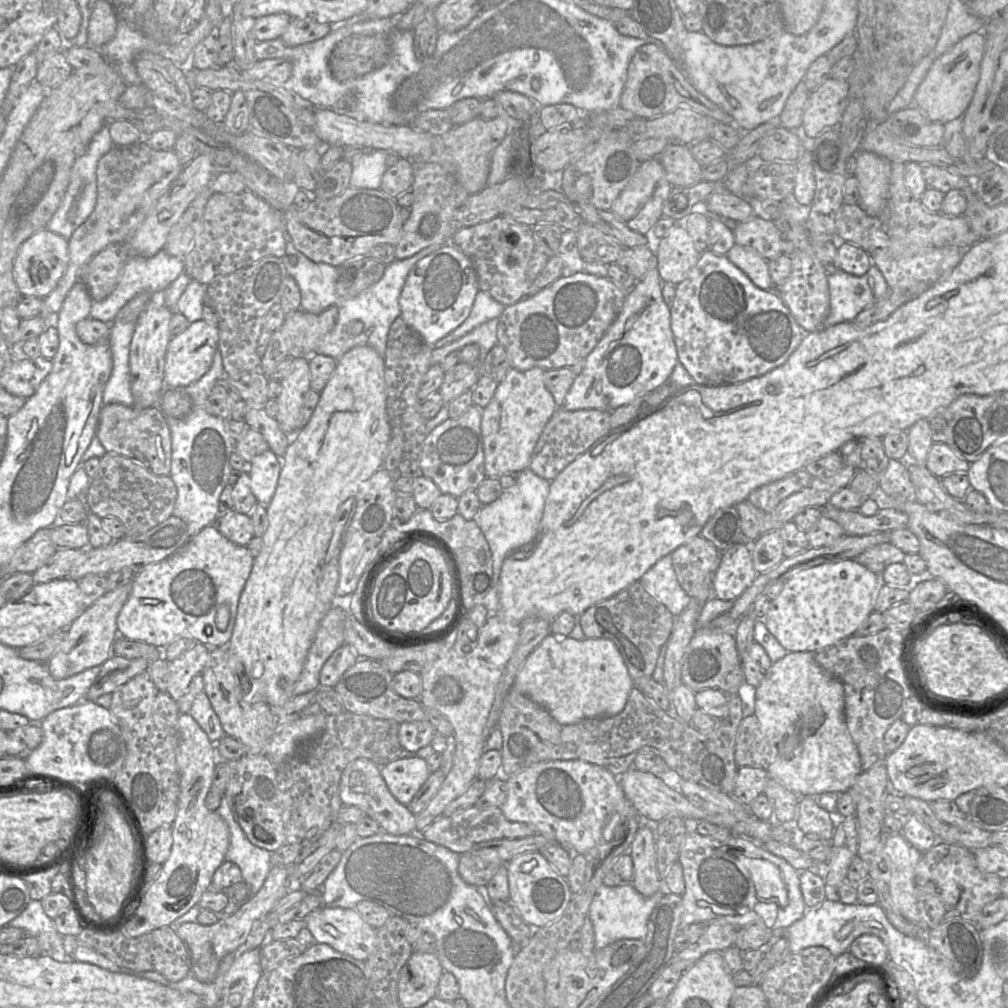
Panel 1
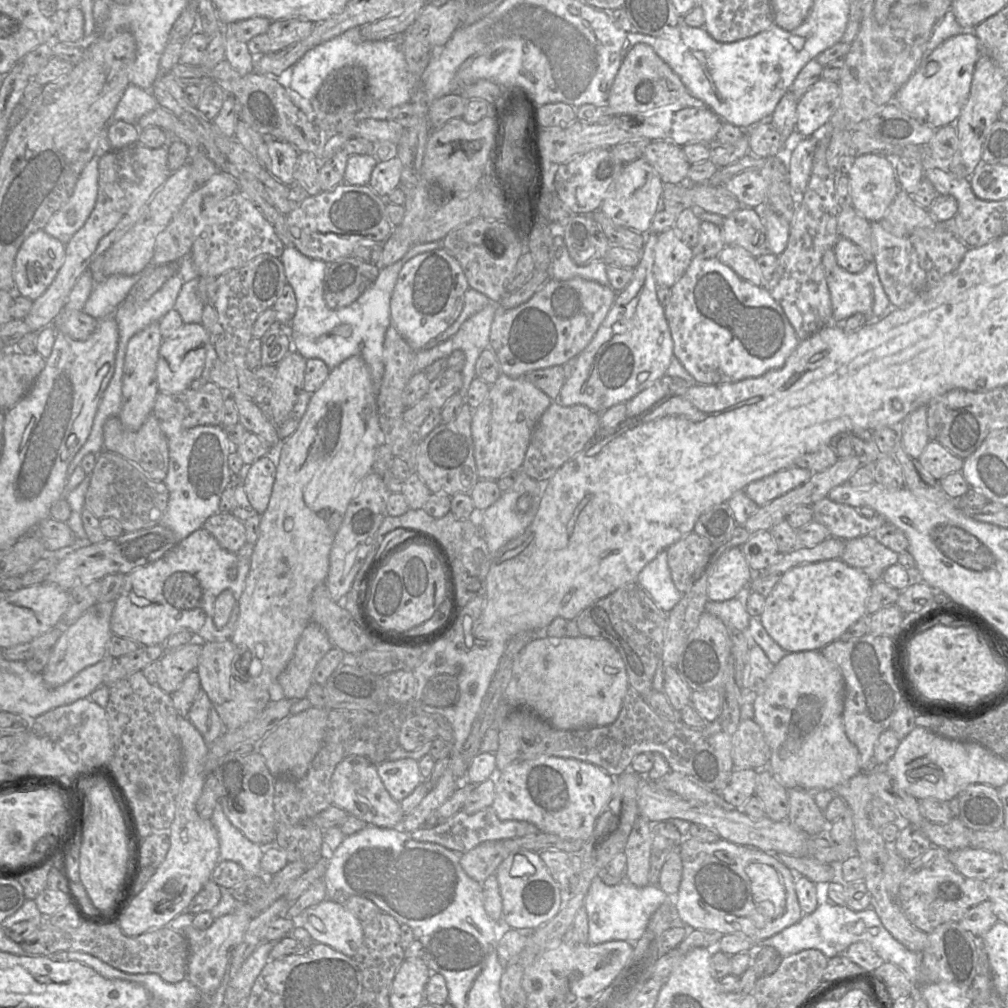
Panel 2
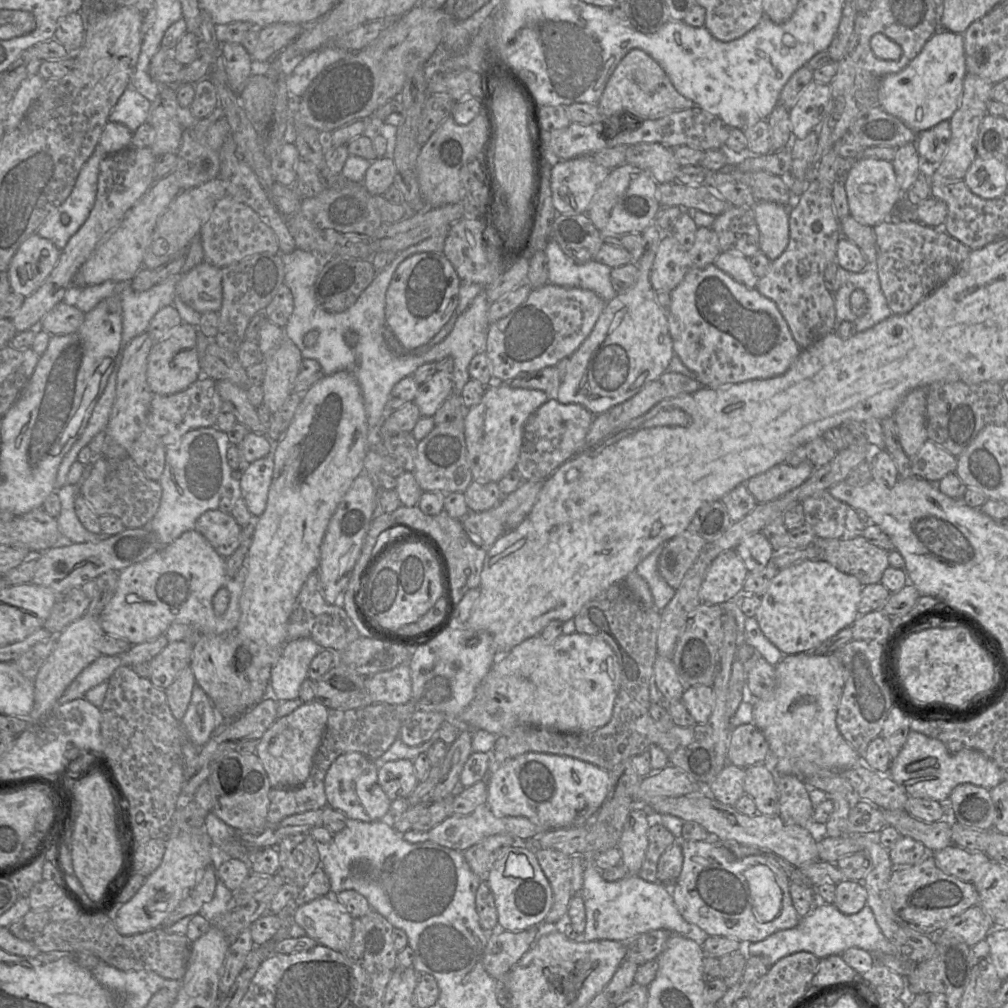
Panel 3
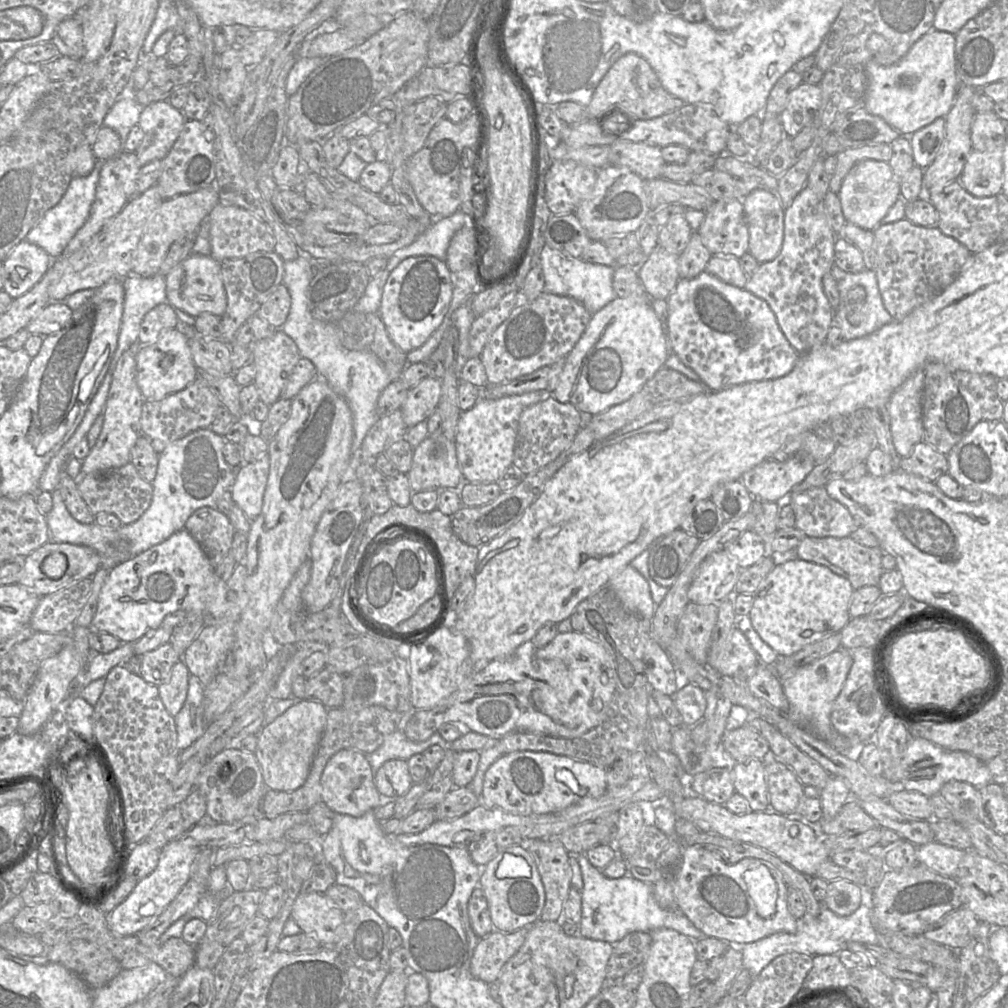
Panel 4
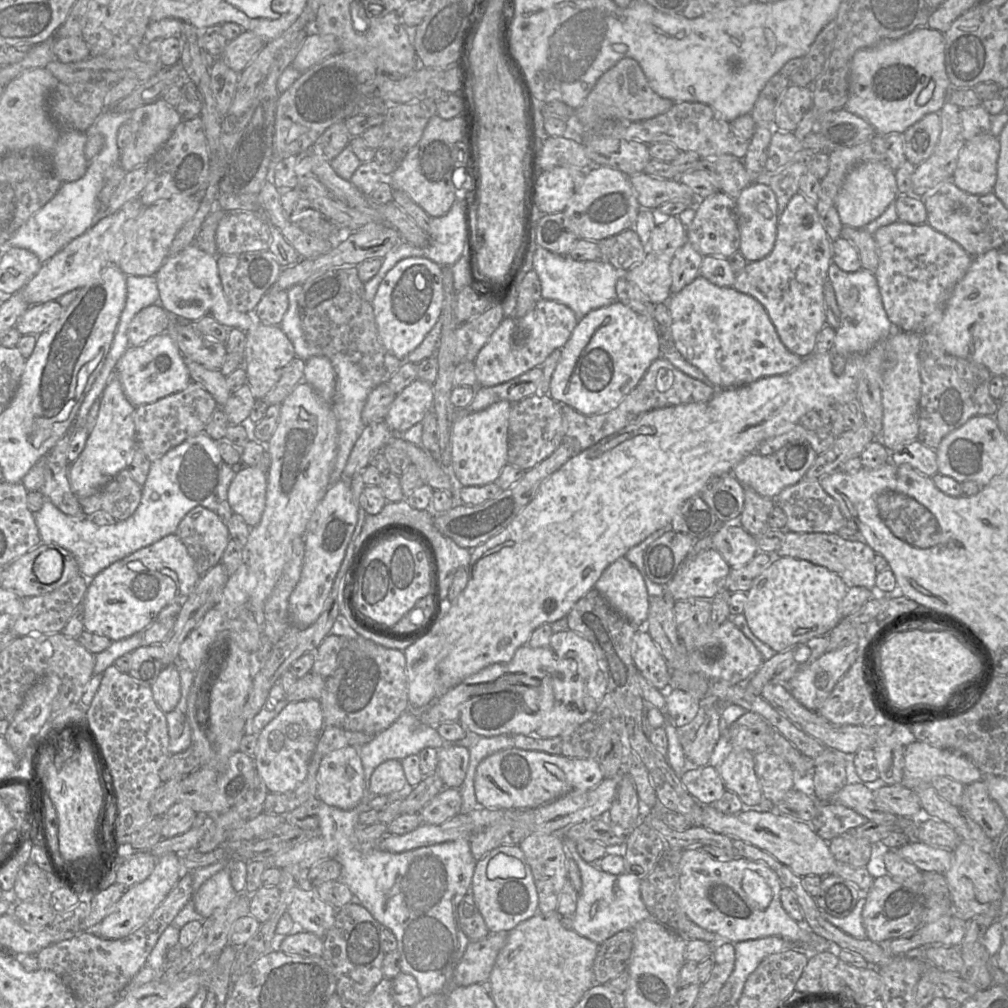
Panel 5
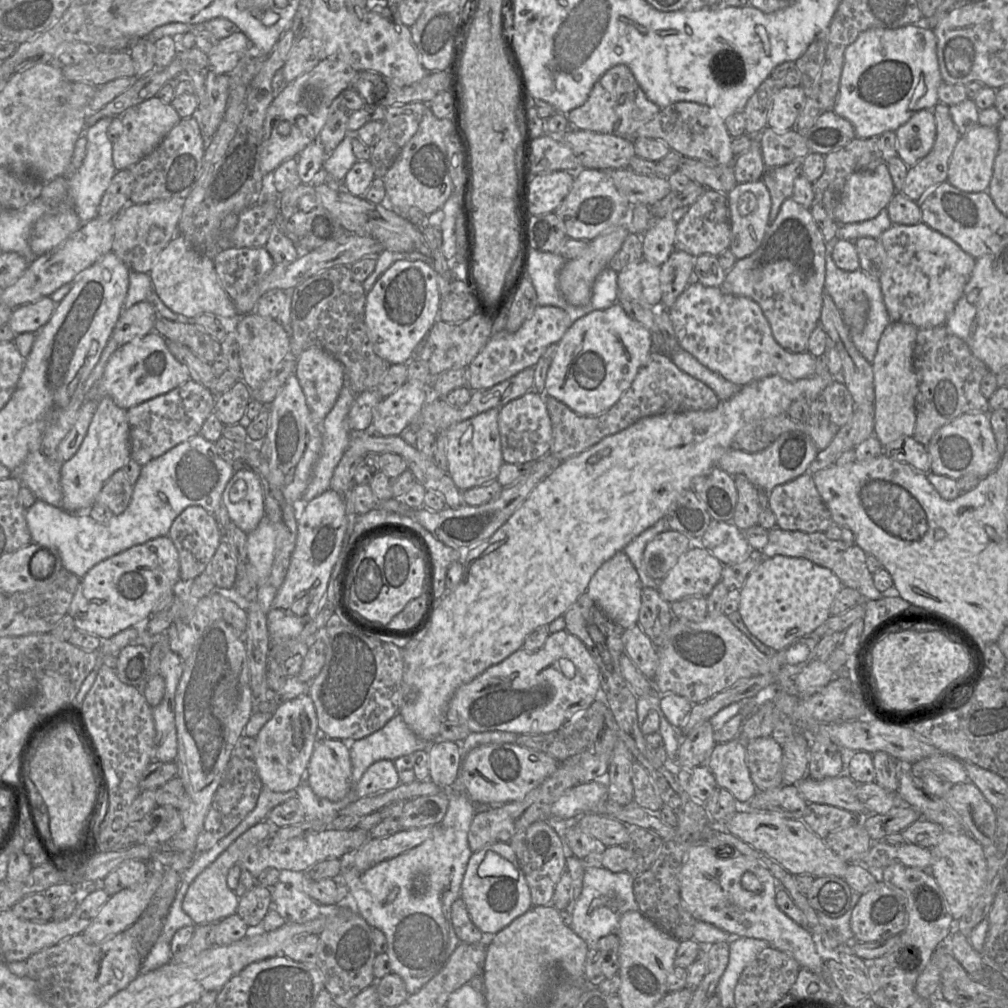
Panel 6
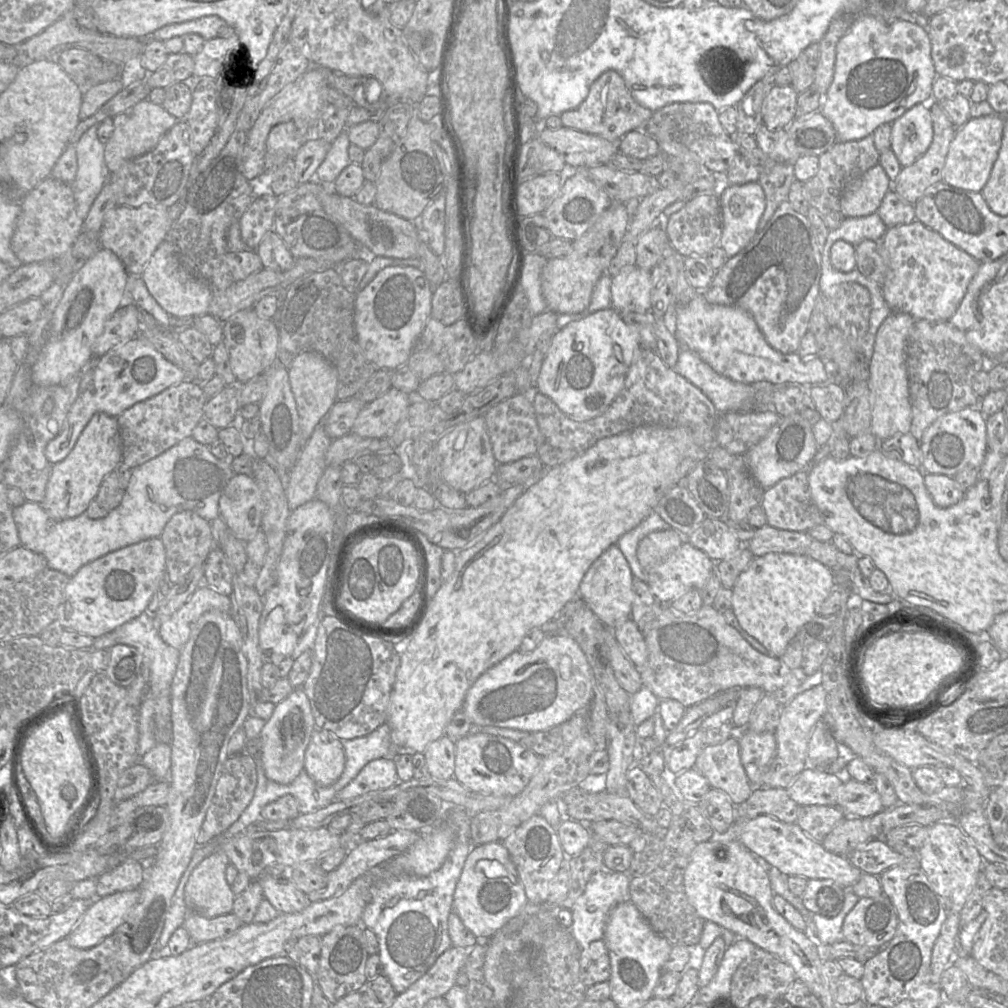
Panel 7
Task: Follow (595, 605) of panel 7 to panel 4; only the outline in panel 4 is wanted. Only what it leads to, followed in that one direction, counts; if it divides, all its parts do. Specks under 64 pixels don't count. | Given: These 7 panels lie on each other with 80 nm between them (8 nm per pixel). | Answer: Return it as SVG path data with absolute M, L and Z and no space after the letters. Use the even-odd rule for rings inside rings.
M630 564L614 574L608 586L623 606L632 613L651 619L655 611L650 587L644 577Z

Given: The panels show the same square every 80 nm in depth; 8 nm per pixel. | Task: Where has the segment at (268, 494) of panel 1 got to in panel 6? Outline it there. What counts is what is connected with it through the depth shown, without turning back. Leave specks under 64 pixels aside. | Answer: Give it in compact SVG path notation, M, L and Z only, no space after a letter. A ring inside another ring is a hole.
M250 469L236 471L228 482L222 504L233 524L249 534L264 517L264 497L257 475Z

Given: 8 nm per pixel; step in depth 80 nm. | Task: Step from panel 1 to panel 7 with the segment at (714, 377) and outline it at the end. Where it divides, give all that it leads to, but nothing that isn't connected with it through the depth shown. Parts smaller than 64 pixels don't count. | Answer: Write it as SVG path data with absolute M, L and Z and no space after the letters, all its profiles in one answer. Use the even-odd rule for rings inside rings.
M698 291L687 305L677 307L675 338L680 346L698 354L717 373L737 382L751 385L759 382L821 384L829 380L826 362L820 357L802 357L797 352L784 354L774 349L768 344L749 312L732 306L710 304L702 291Z

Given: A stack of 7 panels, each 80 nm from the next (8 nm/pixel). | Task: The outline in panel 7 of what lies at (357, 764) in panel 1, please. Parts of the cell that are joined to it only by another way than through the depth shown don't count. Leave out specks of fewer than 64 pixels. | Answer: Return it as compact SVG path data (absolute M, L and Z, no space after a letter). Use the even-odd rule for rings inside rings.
M315 728L305 751L304 770L320 786L330 786L345 767L345 752L333 733Z

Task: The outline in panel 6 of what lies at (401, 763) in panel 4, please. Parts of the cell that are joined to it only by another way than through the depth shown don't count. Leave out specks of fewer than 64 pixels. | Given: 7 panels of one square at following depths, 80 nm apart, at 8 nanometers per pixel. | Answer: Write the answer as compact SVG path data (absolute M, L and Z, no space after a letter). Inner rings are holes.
M379 760L367 768L357 784L352 787L358 799L368 795L391 790L400 784L395 764L392 760Z

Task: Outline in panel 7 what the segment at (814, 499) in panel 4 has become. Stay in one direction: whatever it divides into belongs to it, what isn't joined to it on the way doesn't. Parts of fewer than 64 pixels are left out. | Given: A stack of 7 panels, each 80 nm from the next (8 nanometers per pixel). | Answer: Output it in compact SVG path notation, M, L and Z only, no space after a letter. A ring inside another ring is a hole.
M808 469L765 489L760 506L766 514L767 525L778 529L807 532L824 524L823 516L811 496Z

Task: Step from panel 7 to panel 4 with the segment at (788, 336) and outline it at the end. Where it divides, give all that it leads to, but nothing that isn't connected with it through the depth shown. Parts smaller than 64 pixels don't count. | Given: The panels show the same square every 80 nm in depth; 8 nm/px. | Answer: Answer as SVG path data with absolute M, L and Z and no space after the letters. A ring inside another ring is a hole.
M805 186L784 213L781 251L772 261L760 263L744 287L768 303L781 331L800 355L824 344L833 325L835 310L824 293L822 280L834 265L837 237L829 224L823 197Z

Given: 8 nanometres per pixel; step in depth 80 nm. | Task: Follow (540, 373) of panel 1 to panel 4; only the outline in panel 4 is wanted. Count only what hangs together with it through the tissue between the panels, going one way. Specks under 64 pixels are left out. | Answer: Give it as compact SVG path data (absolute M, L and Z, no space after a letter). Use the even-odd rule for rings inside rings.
M547 389L498 399L480 397L469 410L462 411L454 439L459 468L464 482L497 483L506 470L513 465L514 448L523 410L552 396Z

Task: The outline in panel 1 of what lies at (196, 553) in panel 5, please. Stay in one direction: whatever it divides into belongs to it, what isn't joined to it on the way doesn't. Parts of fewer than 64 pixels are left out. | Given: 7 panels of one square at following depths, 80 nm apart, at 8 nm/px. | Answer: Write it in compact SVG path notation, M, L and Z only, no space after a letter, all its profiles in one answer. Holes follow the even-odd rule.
M234 510L220 513L213 524L216 529L231 542L247 546L254 537L254 528L249 515Z

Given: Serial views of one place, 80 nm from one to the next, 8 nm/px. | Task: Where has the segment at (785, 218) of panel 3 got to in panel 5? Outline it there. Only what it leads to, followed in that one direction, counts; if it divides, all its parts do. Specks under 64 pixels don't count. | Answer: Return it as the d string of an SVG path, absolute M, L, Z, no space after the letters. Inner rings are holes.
M754 182L742 190L736 204L740 231L739 252L748 262L762 260L770 254L776 241L779 215L775 193L764 182Z

